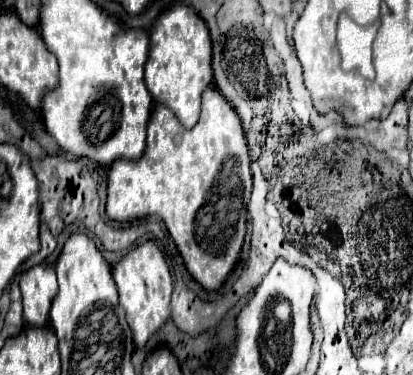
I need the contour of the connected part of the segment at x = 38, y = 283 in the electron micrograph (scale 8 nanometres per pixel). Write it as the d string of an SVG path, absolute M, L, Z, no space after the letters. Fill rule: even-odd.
M36 265L28 269L20 279L20 291L24 303L24 321L30 327L46 327L52 299L58 293L54 269L50 265Z

